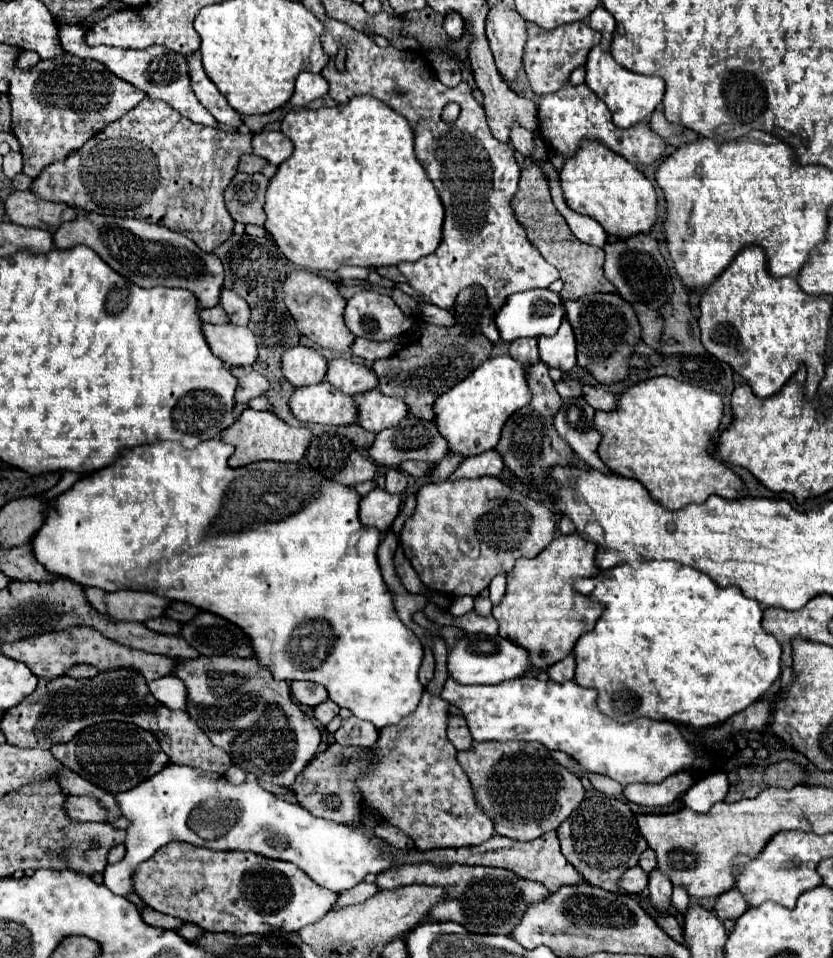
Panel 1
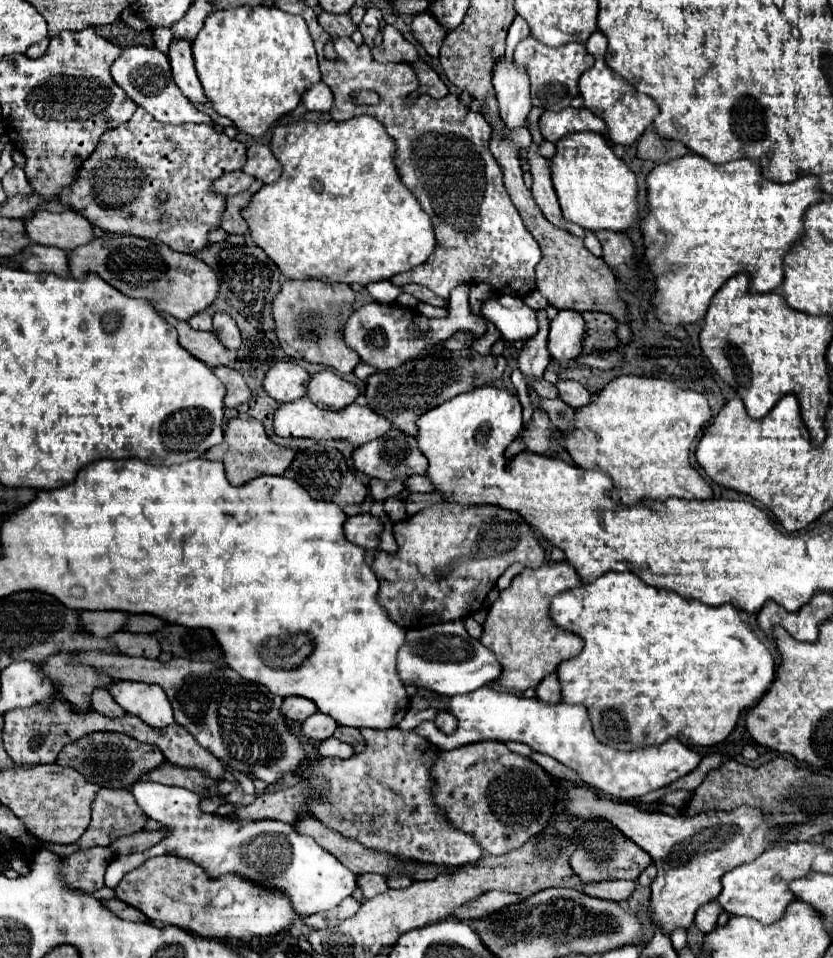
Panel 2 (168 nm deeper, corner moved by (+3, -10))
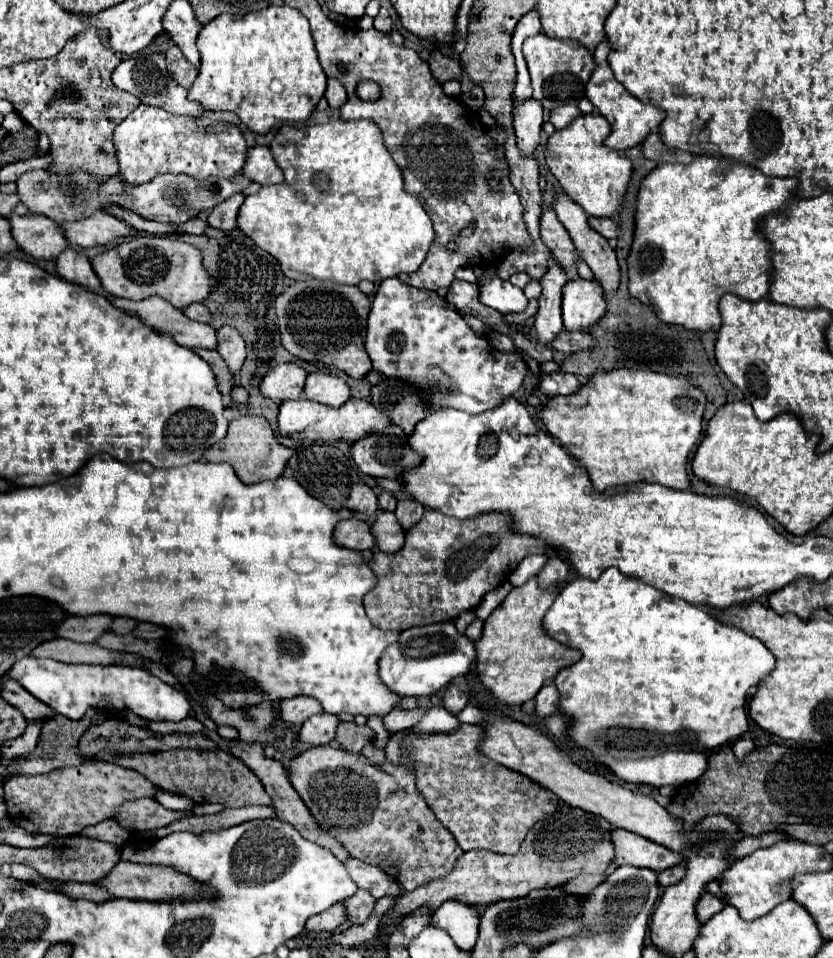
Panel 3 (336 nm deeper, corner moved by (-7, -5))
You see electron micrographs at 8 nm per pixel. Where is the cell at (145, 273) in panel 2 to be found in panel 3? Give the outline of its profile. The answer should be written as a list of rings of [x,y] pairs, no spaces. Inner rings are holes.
[[[130,237],[130,241],[94,255],[92,267],[104,285],[104,291],[114,297],[146,299],[158,295],[170,301],[174,307],[184,309],[186,305],[204,301],[204,297],[210,293],[210,277],[204,269],[200,251],[174,237]]]

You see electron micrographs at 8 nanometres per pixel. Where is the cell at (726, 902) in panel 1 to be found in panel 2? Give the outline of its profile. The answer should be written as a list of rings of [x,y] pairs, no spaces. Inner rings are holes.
[[[708,902],[708,904],[700,906],[698,912],[696,912],[696,926],[698,926],[698,930],[702,930],[704,934],[710,932],[710,928],[716,926],[716,920],[718,920],[720,910],[722,908],[716,902]]]

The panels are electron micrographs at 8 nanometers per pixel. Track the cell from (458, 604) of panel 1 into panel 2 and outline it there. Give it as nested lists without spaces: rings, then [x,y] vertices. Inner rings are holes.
[[[462,620],[440,622],[420,630],[408,630],[404,644],[396,656],[396,670],[406,686],[416,684],[448,698],[474,692],[480,686],[494,682],[502,672],[496,656],[478,640],[470,638],[470,634],[466,634]]]

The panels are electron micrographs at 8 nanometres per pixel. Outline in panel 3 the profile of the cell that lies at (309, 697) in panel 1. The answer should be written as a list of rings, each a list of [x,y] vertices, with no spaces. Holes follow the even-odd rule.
[[[294,697],[294,699],[280,701],[280,717],[292,725],[302,725],[308,717],[320,711],[322,711],[320,701],[312,697]]]

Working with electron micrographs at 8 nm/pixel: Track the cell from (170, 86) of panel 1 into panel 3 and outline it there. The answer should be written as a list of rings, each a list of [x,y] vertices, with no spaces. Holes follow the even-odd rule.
[[[150,53],[150,55],[140,55],[140,57],[130,57],[124,59],[112,73],[112,81],[118,89],[132,93],[134,97],[138,97],[142,103],[146,105],[154,105],[154,107],[162,107],[164,111],[176,113],[176,115],[190,115],[190,117],[198,117],[198,115],[208,115],[210,111],[206,111],[204,107],[188,101],[188,91],[178,85],[168,67],[166,67],[166,55],[164,53]]]

